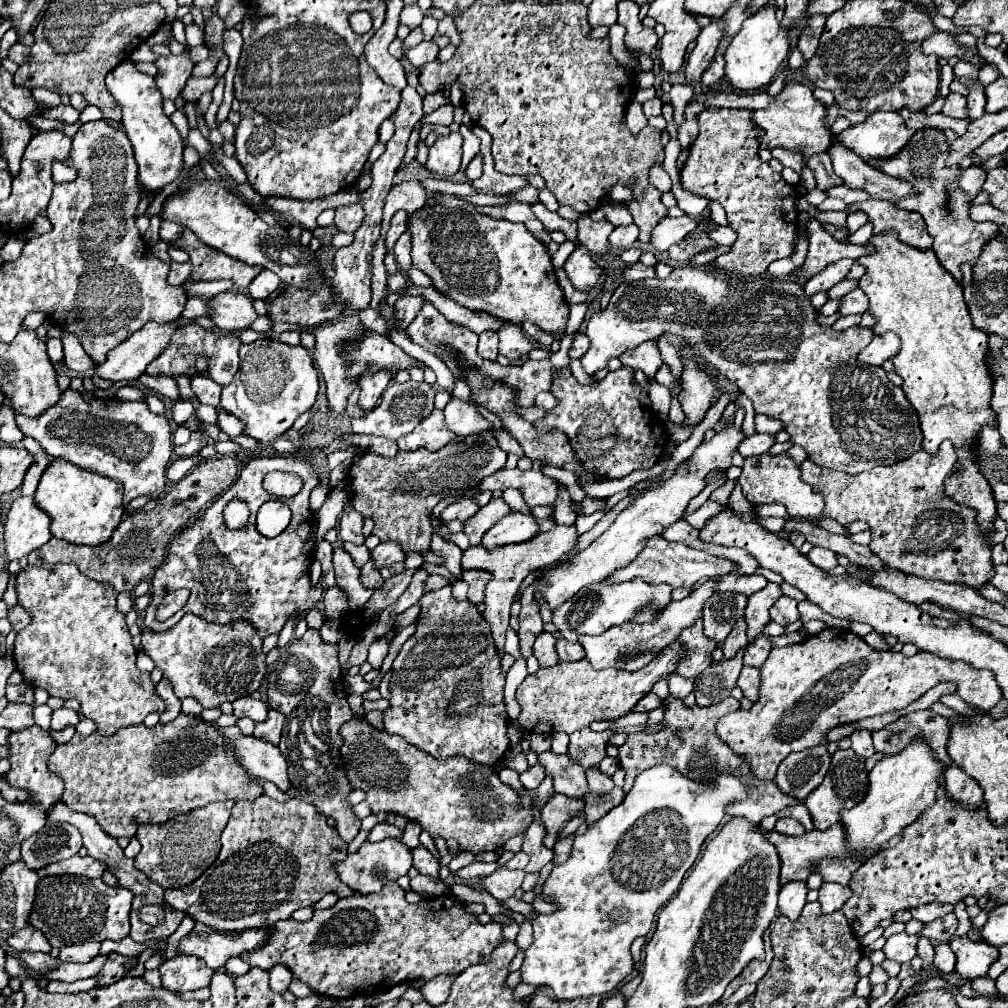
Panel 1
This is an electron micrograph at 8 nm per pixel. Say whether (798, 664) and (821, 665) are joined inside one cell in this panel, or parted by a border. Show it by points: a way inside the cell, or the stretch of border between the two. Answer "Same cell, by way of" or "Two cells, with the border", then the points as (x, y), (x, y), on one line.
Same cell, by way of (809, 668)

